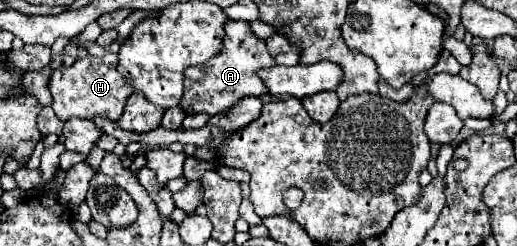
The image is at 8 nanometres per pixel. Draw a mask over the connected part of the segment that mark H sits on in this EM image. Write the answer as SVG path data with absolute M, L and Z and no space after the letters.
M83 50L83 56L79 57L79 60L73 62L73 66L53 70L49 80L49 90L53 96L51 108L55 110L59 120L67 120L73 116L93 118L95 114L103 114L111 120L119 120L127 98L133 94L133 88L117 72L115 54L96 57L91 56L86 50Z

